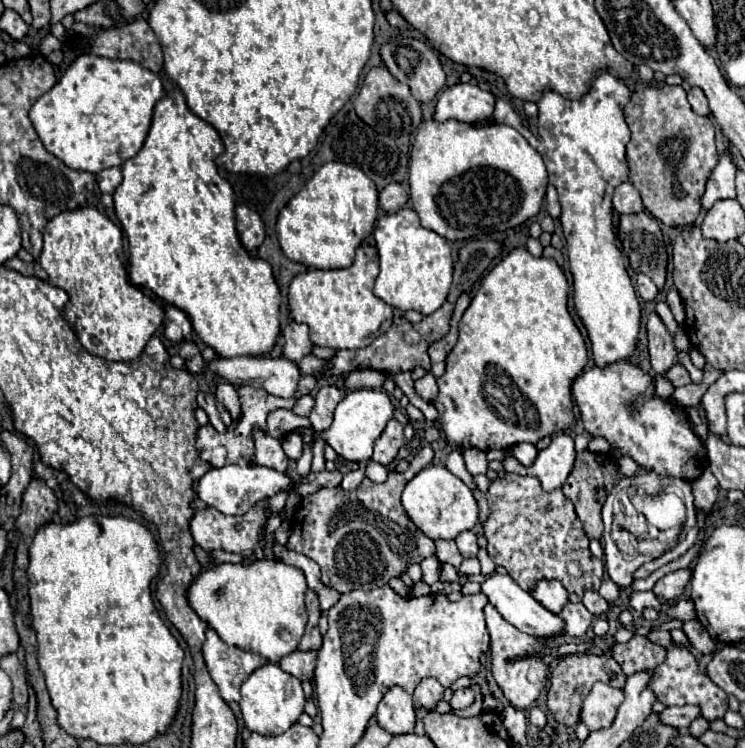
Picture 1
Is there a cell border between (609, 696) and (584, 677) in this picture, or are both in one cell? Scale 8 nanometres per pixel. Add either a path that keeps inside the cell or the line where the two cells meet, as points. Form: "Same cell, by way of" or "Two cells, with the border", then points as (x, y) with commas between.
Two cells, with the border (580, 720), (583, 701), (597, 681), (602, 681), (607, 683), (607, 685), (611, 685), (611, 687), (622, 689)

